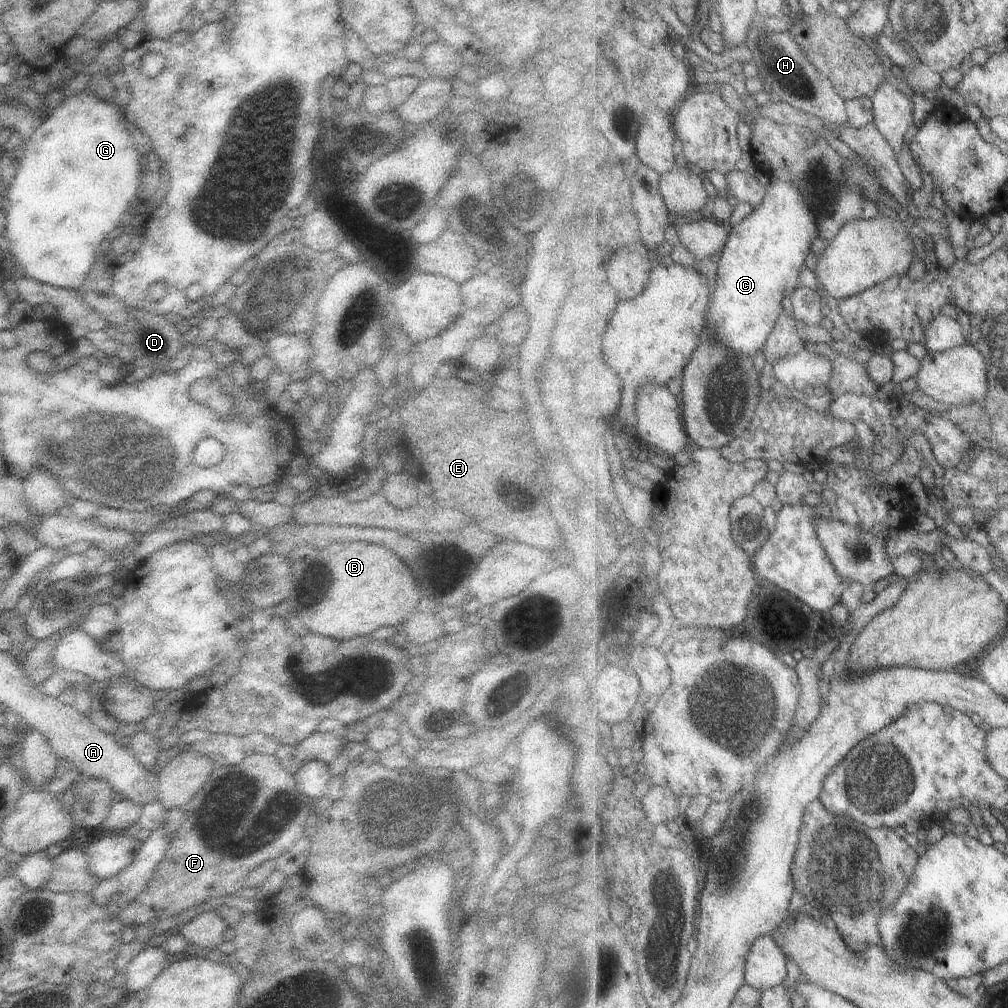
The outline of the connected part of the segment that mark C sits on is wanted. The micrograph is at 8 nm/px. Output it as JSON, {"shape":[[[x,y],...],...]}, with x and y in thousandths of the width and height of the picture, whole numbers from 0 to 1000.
{"shape":[[[765,179],[765,183],[762,185],[761,188],[761,196],[759,197],[758,202],[754,204],[746,214],[744,214],[741,218],[738,218],[735,222],[723,224],[724,225],[724,232],[725,234],[721,238],[721,242],[719,243],[719,247],[716,250],[716,255],[713,261],[713,280],[711,283],[711,288],[707,291],[707,294],[705,295],[705,304],[703,307],[703,325],[706,329],[706,334],[709,336],[710,340],[713,340],[714,342],[717,342],[720,346],[729,348],[730,350],[733,350],[734,352],[739,353],[750,353],[750,349],[753,347],[757,347],[762,340],[762,337],[765,335],[766,329],[769,327],[770,321],[773,319],[773,316],[775,315],[776,311],[776,298],[778,297],[778,294],[780,294],[780,290],[782,290],[782,286],[786,286],[786,291],[788,291],[793,285],[792,285],[792,278],[794,278],[794,268],[796,266],[800,266],[800,256],[804,254],[804,250],[807,250],[806,240],[808,240],[808,236],[813,235],[813,225],[810,219],[810,214],[808,213],[808,210],[804,207],[804,204],[798,199],[798,196],[795,194],[794,188],[786,182],[786,181],[779,181],[779,180],[768,180]]]}

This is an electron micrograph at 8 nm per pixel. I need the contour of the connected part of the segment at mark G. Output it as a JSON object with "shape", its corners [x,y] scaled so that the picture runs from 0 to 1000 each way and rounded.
{"shape":[[[82,89],[78,93],[65,97],[60,105],[53,109],[45,119],[36,127],[32,137],[28,139],[28,143],[21,149],[21,155],[18,158],[20,166],[11,183],[8,183],[7,192],[8,204],[3,206],[6,208],[6,229],[3,234],[8,238],[12,253],[29,275],[33,275],[39,280],[46,281],[56,286],[74,287],[78,289],[87,277],[87,272],[93,264],[95,258],[95,250],[99,246],[102,238],[105,237],[109,230],[115,227],[121,218],[121,212],[131,206],[129,198],[133,200],[133,196],[139,190],[141,185],[141,165],[139,165],[139,153],[133,145],[133,139],[129,135],[129,131],[125,129],[125,117],[123,117],[123,109],[119,109],[119,105],[110,100],[101,100],[94,92],[89,89]]]}

